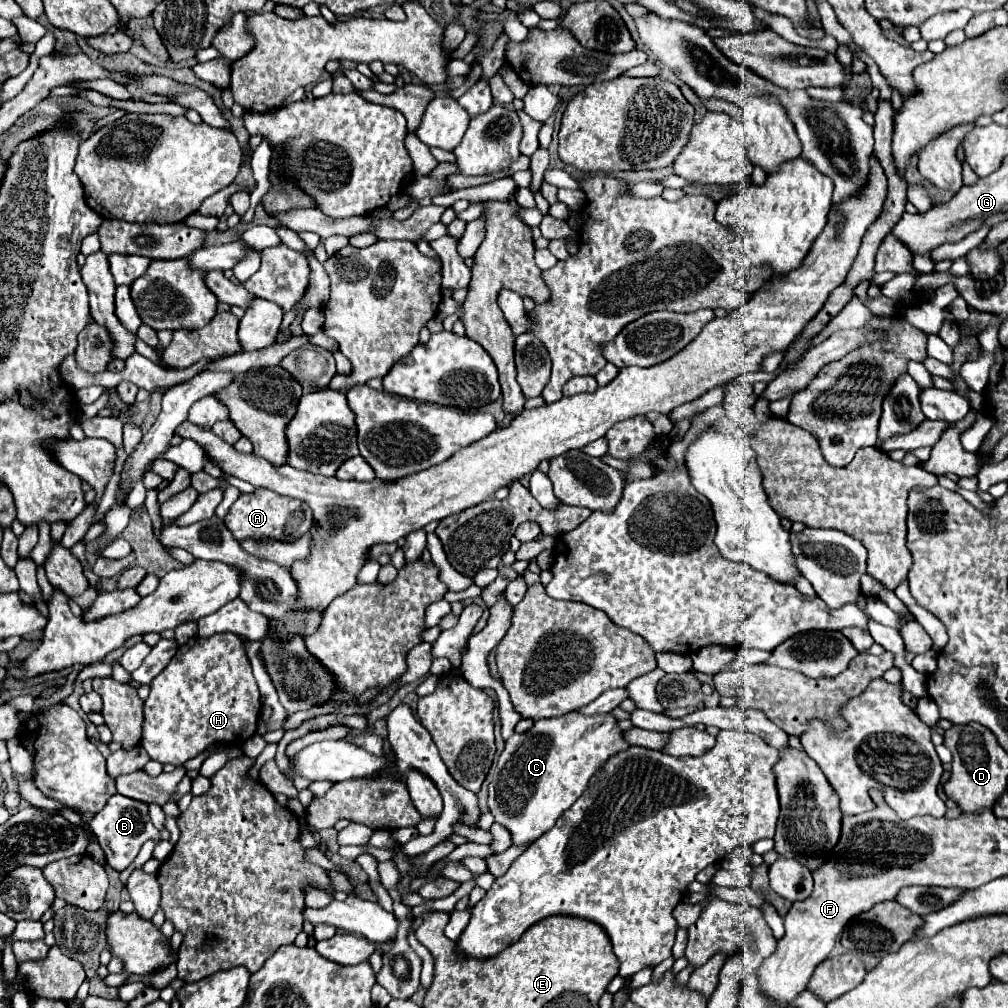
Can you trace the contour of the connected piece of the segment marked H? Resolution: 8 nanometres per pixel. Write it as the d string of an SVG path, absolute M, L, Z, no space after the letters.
M224 633L212 635L208 639L196 635L186 645L178 647L166 669L150 683L150 695L144 701L144 727L140 745L146 749L150 759L162 765L172 763L178 767L184 761L204 753L210 745L242 745L248 741L256 733L260 707L262 703L258 685L238 635Z

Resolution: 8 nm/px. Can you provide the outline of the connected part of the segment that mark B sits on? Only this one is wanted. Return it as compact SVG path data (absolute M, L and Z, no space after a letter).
M120 793L112 795L108 799L108 803L104 805L104 809L98 811L88 821L88 827L98 837L98 843L102 847L104 855L106 855L106 861L108 861L108 865L114 871L124 871L134 861L134 857L138 855L142 843L146 843L148 839L152 839L154 843L160 843L160 831L150 821L148 805L144 805L140 801L134 801L134 799L128 799L128 797L120 795Z

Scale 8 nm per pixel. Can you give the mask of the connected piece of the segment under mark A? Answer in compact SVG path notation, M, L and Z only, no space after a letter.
M256 489L254 493L250 493L250 495L242 493L236 499L236 503L230 507L224 523L238 541L240 539L276 539L276 541L284 541L284 543L294 543L296 539L300 539L300 535L304 535L310 529L312 509L300 499L282 497L268 489Z

